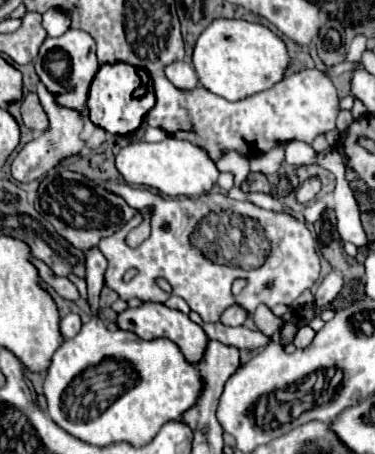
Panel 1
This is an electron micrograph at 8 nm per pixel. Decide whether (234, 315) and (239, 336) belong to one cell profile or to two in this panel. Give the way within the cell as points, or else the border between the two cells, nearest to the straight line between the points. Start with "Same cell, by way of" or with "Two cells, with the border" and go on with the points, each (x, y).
Two cells, with the border (220, 320), (221, 323), (224, 323), (226, 326), (236, 327), (244, 325)

